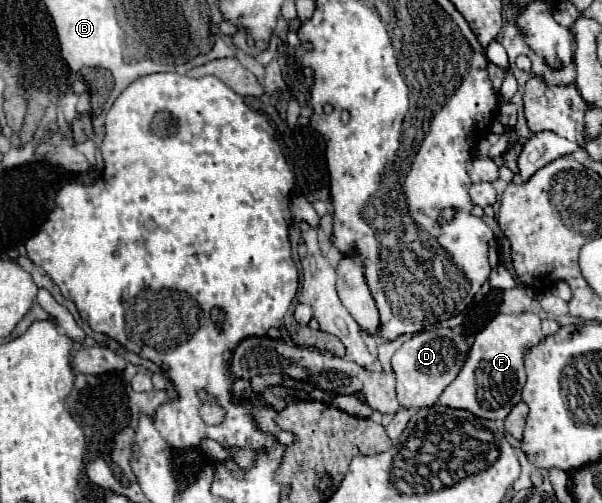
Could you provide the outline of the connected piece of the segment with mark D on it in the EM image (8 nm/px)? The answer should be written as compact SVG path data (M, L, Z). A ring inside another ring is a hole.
M437 328L431 332L417 332L393 356L393 372L397 378L397 400L405 408L429 408L441 392L459 374L471 342L455 328Z

